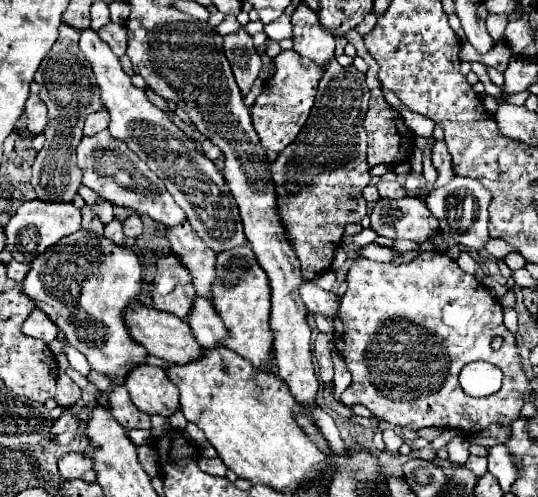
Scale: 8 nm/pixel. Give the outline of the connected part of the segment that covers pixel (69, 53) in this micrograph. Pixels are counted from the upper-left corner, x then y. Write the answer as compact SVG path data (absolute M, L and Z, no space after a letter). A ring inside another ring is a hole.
M62 24L60 30L58 30L58 40L54 42L52 50L44 56L44 60L42 60L42 64L40 64L40 68L38 68L36 76L34 76L34 82L40 86L40 100L48 108L48 126L44 130L44 136L46 136L44 148L42 148L42 152L38 152L38 156L36 156L34 164L32 164L30 184L34 186L36 198L44 200L44 202L72 202L74 194L80 188L80 168L76 168L76 140L74 140L74 136L82 136L84 120L86 120L88 114L106 110L106 106L100 100L100 88L98 88L96 80L94 80L92 66L84 58L84 54L80 52L78 40L80 40L80 30L68 28L66 24Z

